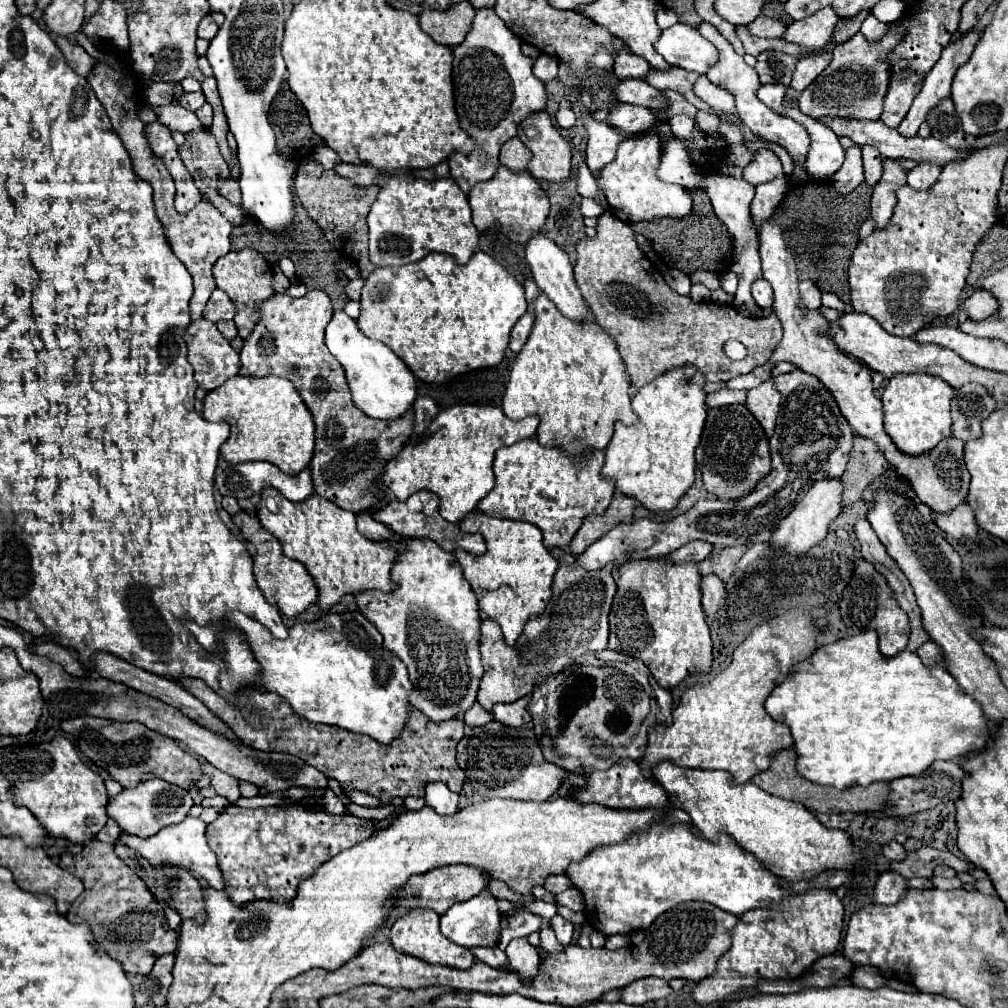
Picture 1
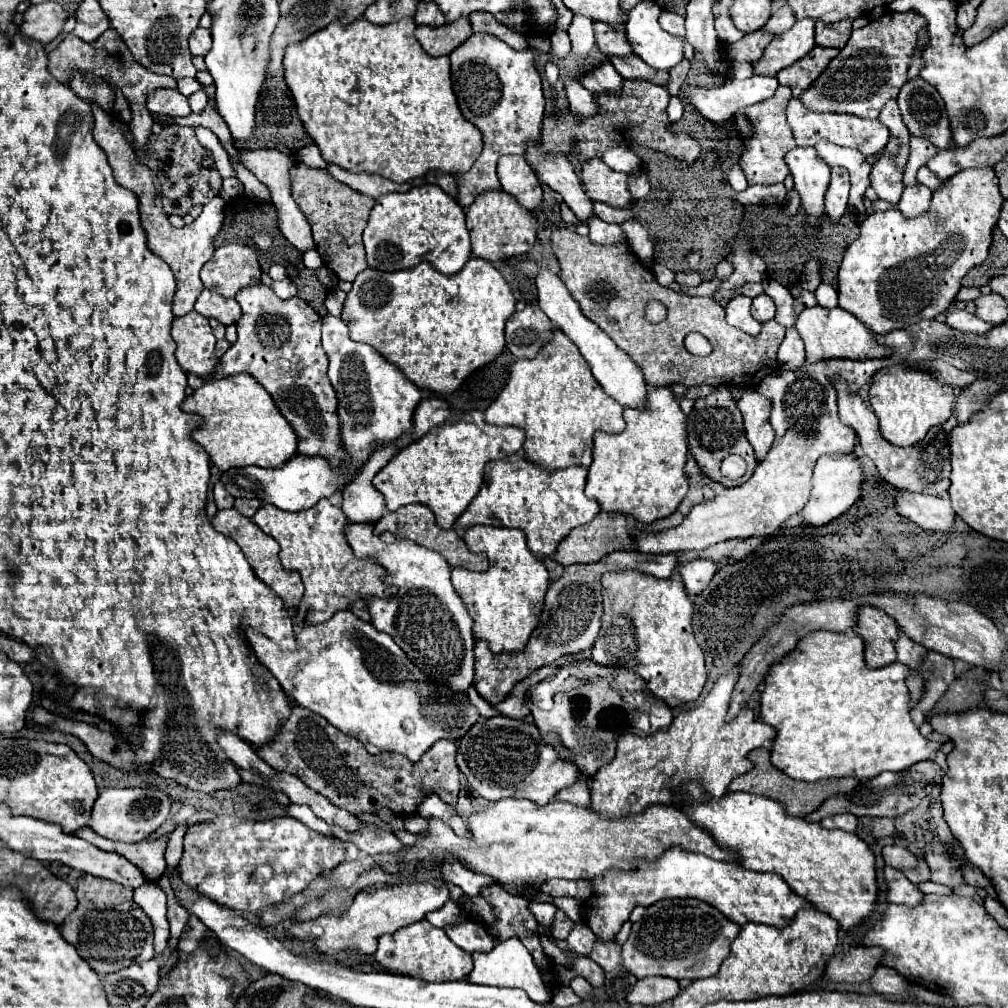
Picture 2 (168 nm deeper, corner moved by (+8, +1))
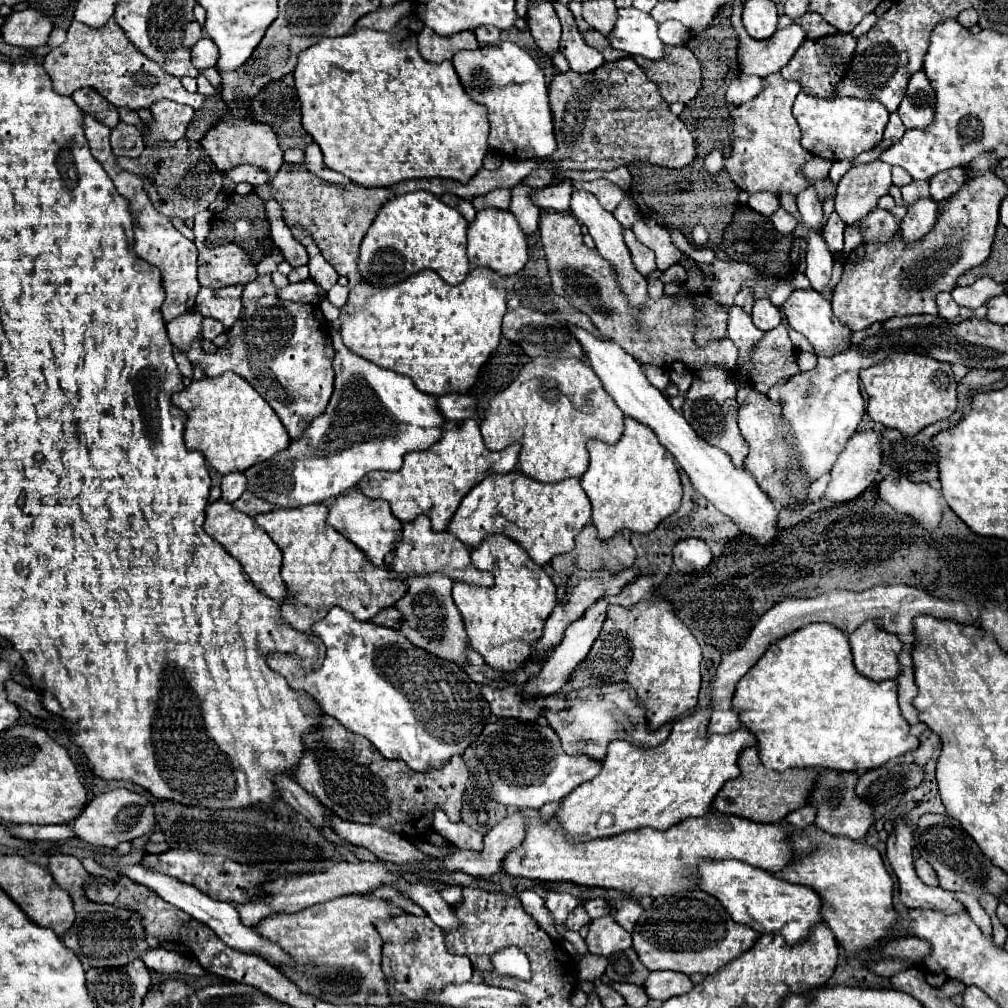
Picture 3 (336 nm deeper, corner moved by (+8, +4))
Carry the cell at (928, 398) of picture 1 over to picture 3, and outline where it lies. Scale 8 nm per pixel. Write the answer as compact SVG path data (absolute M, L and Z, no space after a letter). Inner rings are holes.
M890 353L888 359L860 371L868 393L868 415L888 427L914 435L928 425L948 419L956 411L956 379L950 363L918 353Z

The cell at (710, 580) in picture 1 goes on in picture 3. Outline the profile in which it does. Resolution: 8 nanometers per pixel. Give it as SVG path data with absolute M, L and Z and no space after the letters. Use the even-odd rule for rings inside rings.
M696 537L682 539L674 545L674 565L680 573L692 573L704 569L712 561L710 547Z

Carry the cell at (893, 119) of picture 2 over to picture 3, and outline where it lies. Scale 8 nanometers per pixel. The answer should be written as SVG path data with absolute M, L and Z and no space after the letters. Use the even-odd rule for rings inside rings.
M892 167L892 183L898 187L904 187L912 181L912 177L908 175L908 171L904 171L902 167Z

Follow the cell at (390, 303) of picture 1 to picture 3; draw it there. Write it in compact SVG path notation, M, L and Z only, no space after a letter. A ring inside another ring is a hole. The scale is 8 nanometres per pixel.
M474 269L460 285L452 287L444 283L434 271L420 271L406 281L376 289L372 285L356 283L350 289L348 301L340 313L340 335L344 345L356 355L376 363L382 369L406 375L412 383L430 395L468 393L476 383L480 367L494 353L500 343L500 325L506 313L506 289L504 279L492 269Z

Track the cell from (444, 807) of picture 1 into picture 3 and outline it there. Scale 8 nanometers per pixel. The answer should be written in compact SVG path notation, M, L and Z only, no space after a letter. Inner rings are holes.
M436 809L434 811L434 831L444 835L454 847L458 849L470 849L470 851L480 851L482 849L482 835L474 829L470 829L466 823L452 823L444 811Z

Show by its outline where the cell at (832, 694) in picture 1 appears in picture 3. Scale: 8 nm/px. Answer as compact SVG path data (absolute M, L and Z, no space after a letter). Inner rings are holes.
M812 623L808 627L802 627L800 631L794 631L788 637L780 639L778 643L772 643L770 649L760 657L760 661L748 671L748 675L744 675L744 679L738 681L736 693L734 693L734 699L732 699L732 709L738 713L740 723L744 723L744 727L756 735L758 745L760 745L758 753L760 753L762 765L768 767L768 769L776 769L776 771L786 771L786 769L792 769L792 767L826 767L826 769L836 769L836 771L868 771L868 769L876 769L876 767L886 765L894 757L902 757L906 753L912 753L920 745L918 737L910 735L910 731L908 731L910 725L900 713L898 695L896 695L896 681L886 679L886 681L876 683L876 681L864 679L854 669L848 635L844 631L840 631L838 627L832 627L830 623Z

